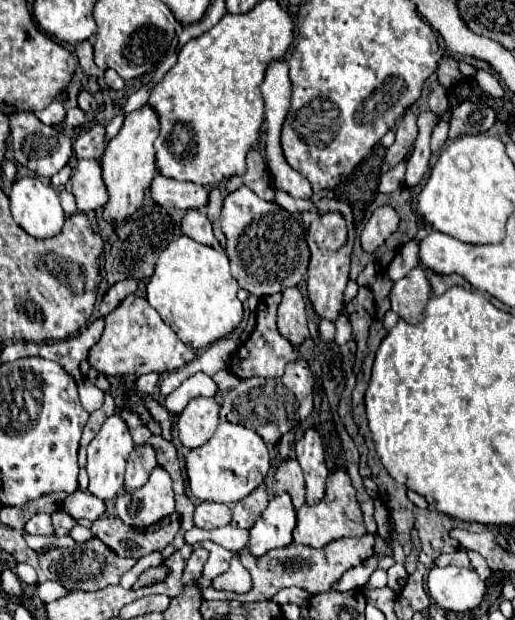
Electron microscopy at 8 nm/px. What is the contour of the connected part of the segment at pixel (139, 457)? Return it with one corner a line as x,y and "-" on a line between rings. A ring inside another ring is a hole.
135,446
127,460
125,490
135,492
137,488
141,488
149,480
149,474
155,466
157,466
155,450
151,446

